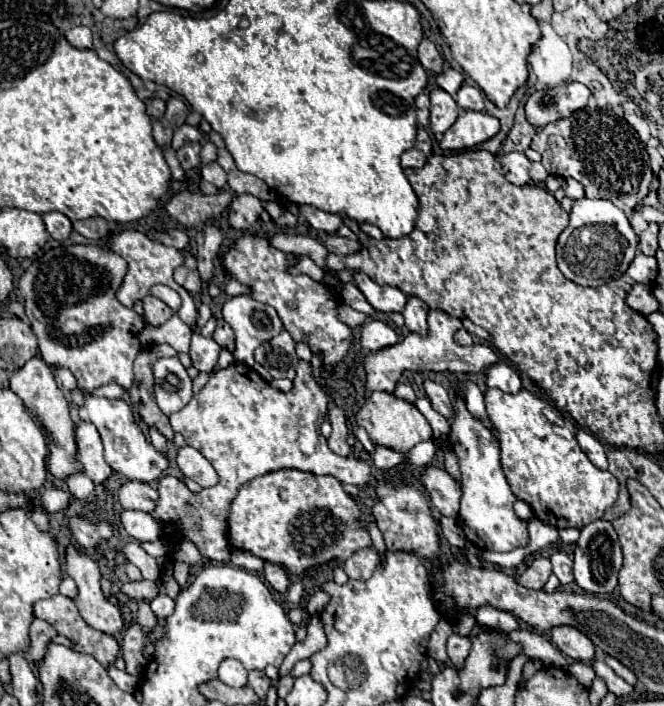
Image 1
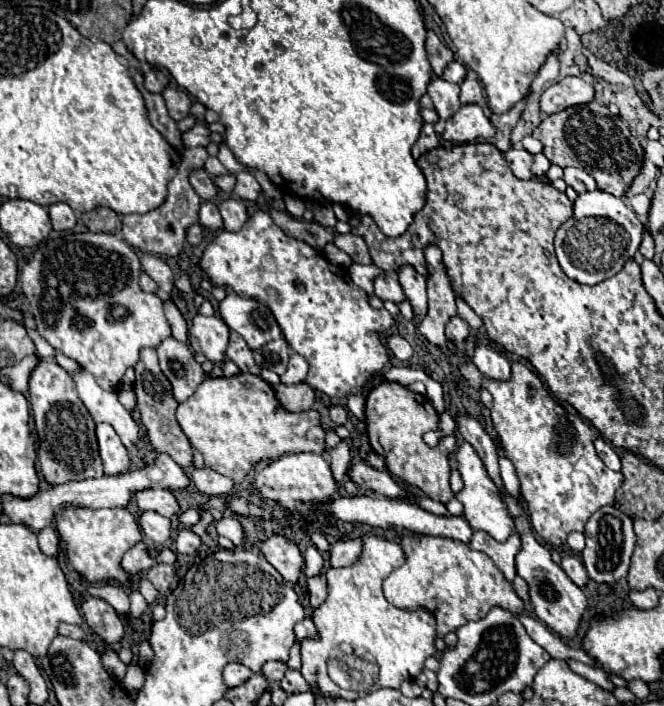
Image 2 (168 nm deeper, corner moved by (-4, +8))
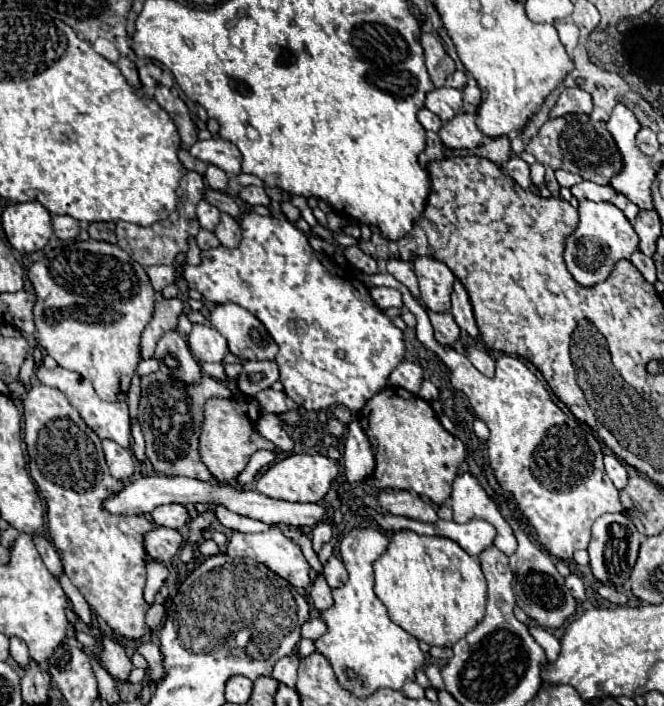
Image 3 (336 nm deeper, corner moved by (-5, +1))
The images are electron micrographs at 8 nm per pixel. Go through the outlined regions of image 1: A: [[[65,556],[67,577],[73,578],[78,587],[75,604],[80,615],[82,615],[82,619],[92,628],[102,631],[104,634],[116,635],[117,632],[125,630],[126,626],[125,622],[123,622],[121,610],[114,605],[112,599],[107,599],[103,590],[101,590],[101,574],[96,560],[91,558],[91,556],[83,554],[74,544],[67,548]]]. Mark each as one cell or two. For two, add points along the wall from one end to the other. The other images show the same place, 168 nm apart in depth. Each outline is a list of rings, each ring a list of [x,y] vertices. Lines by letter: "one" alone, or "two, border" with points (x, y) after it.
A: one

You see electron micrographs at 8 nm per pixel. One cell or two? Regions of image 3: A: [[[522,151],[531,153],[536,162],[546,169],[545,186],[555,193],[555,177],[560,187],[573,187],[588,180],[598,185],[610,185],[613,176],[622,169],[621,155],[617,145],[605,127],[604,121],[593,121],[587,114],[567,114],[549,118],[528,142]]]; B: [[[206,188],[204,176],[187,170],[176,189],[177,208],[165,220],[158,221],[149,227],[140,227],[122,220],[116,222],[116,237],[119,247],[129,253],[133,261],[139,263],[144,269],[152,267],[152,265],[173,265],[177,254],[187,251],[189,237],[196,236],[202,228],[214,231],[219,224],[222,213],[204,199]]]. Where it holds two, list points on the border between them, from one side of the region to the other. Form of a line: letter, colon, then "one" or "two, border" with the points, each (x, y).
A: two, border (556, 176), (554, 171), (557, 168), (562, 168), (576, 173), (584, 179)
B: two, border (203, 197), (196, 204), (195, 208), (196, 218), (202, 227)

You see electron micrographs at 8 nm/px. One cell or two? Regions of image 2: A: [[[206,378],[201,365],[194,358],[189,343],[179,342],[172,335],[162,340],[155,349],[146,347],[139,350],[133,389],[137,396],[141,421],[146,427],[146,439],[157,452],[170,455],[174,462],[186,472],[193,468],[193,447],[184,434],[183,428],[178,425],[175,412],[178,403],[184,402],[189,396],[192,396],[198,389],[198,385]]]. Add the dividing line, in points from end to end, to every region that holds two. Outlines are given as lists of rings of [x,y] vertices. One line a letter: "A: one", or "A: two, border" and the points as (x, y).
A: two, border (155, 348), (158, 365), (170, 384), (173, 398), (177, 403)

